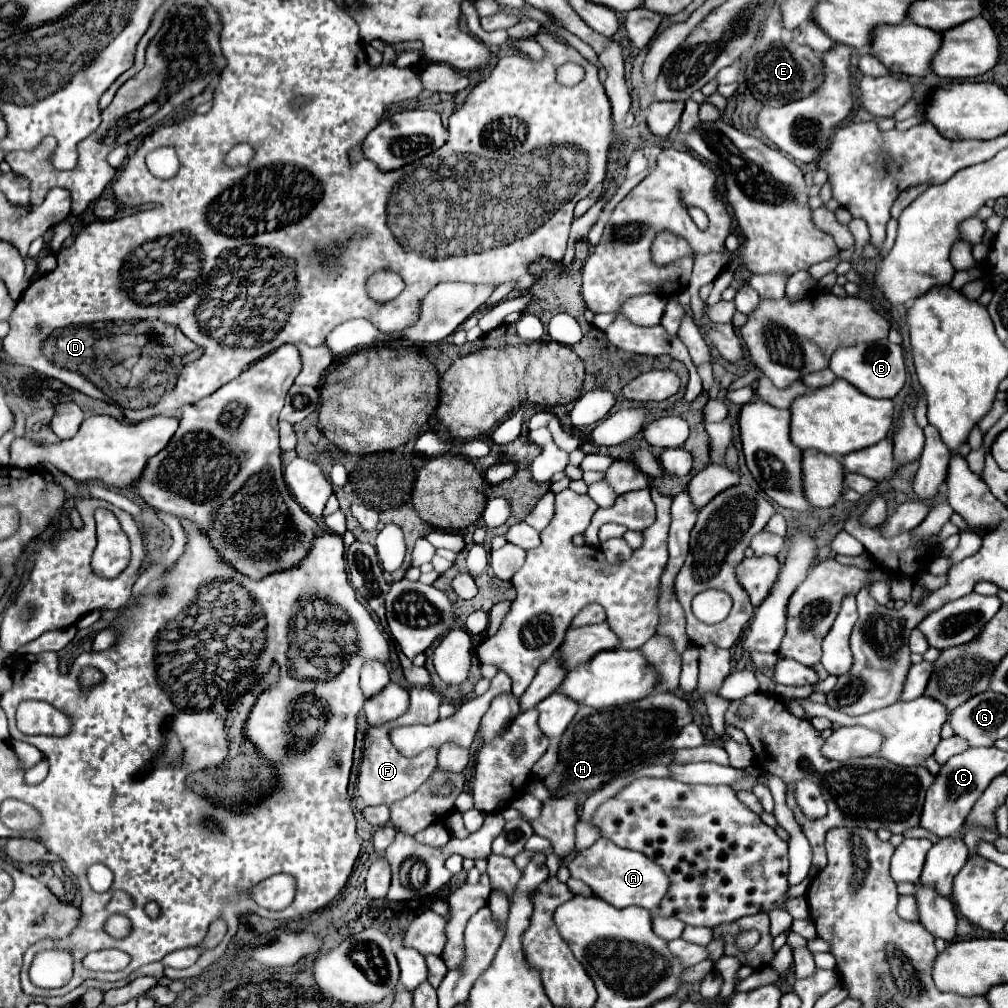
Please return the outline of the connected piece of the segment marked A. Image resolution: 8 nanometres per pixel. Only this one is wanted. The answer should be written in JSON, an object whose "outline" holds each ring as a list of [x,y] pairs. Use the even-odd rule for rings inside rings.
{"outline":[[[600,839],[590,849],[580,851],[568,865],[568,871],[574,879],[584,881],[598,897],[618,909],[638,905],[648,911],[656,911],[664,891],[668,889],[668,877],[664,871],[660,871],[660,867],[656,867],[656,863],[652,863],[646,855],[632,849],[622,849],[608,839]]]}

